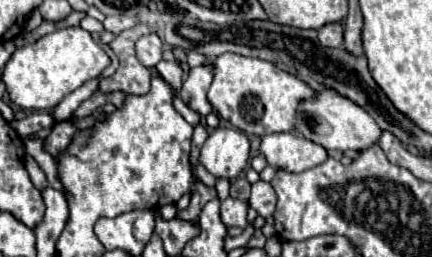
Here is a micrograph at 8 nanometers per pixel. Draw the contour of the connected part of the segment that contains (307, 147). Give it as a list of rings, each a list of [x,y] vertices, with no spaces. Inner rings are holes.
[[[298,133],[264,135],[260,153],[266,157],[270,167],[290,173],[302,173],[328,159],[328,153],[322,145],[316,145],[306,137],[298,137]]]

